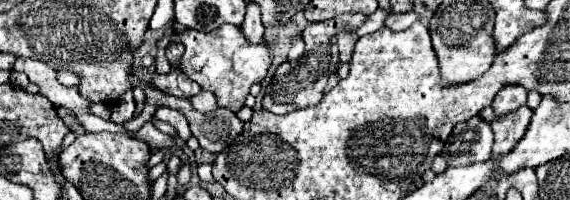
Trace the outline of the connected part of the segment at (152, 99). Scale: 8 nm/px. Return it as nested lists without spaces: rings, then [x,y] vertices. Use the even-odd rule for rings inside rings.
[[[146,85],[146,87],[144,87],[144,93],[146,93],[146,105],[144,105],[143,111],[137,117],[122,124],[128,131],[135,132],[139,130],[146,122],[154,117],[154,113],[156,113],[158,107],[172,107],[172,109],[178,109],[178,111],[188,119],[192,135],[200,141],[200,147],[202,147],[204,151],[208,151],[208,153],[220,153],[224,147],[228,147],[228,145],[242,133],[242,121],[240,121],[232,111],[226,111],[226,109],[220,109],[220,107],[218,107],[218,109],[212,111],[212,113],[200,113],[200,111],[196,111],[196,109],[190,105],[188,99],[178,99],[178,97],[166,95],[166,93],[158,91],[158,89],[152,87],[152,85]]]

